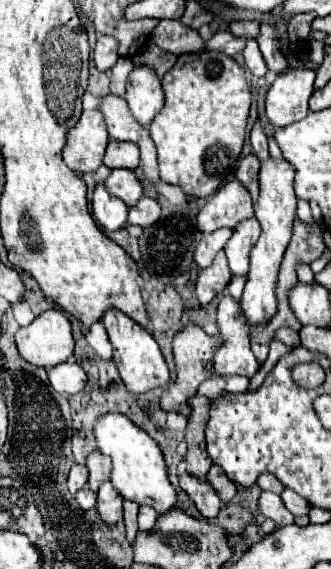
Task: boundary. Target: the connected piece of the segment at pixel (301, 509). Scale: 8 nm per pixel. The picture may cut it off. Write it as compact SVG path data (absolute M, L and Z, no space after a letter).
M289 487L283 489L281 499L283 499L285 507L287 507L291 513L305 513L305 511L309 511L309 505L307 505L295 491L291 491Z

